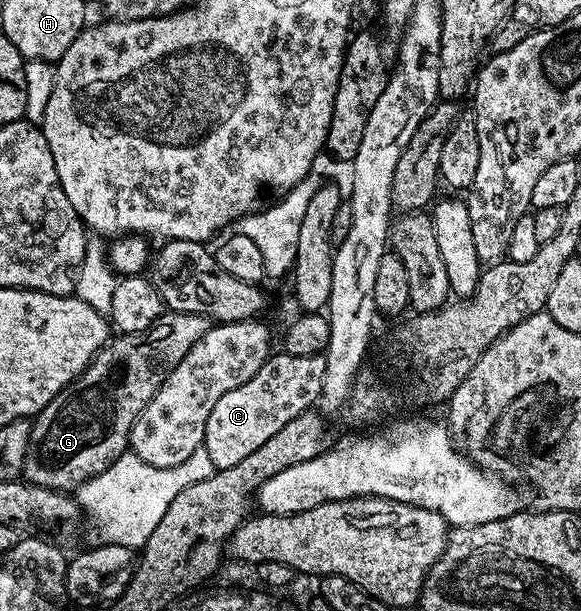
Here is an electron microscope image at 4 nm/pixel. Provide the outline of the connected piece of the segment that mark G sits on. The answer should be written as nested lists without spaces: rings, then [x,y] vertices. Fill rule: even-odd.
[[[165,310],[163,315],[150,325],[150,329],[142,329],[142,333],[120,333],[109,338],[91,361],[88,368],[79,375],[75,383],[67,389],[58,392],[53,399],[35,416],[30,433],[30,445],[26,449],[23,478],[29,483],[45,487],[51,491],[75,492],[86,481],[98,477],[118,457],[129,450],[128,438],[132,432],[134,421],[140,411],[158,393],[162,381],[190,353],[190,349],[213,326],[211,319],[195,315],[194,313],[178,313]]]

